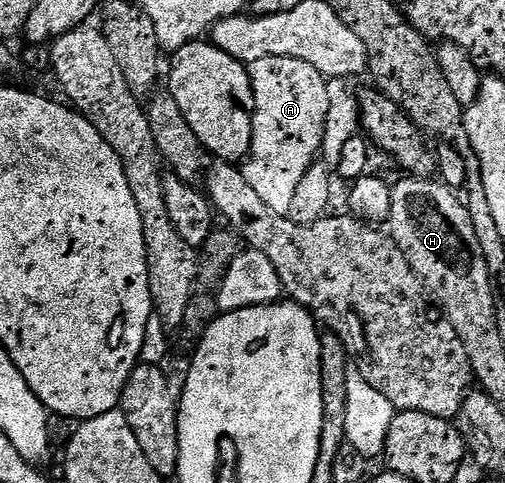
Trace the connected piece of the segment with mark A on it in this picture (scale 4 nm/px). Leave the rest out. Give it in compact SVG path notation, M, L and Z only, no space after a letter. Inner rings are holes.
M269 57L268 59L256 59L249 62L250 86L254 92L252 123L252 143L250 155L245 158L241 171L252 183L256 195L272 207L272 211L289 214L292 207L292 199L296 195L296 186L300 179L304 179L304 171L308 171L315 164L322 148L324 139L324 123L328 119L328 87L327 78L323 77L312 63L304 63L300 59L288 59L287 57Z

